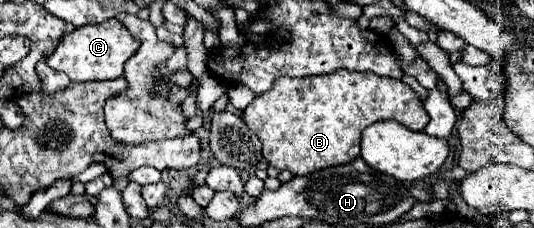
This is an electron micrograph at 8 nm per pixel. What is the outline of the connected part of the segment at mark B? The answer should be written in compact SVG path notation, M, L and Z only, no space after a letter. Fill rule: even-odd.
M336 70L308 78L276 78L274 86L256 96L244 110L246 126L262 142L264 160L296 176L352 162L360 154L358 144L362 130L386 118L410 130L424 130L430 122L422 100L408 84L356 70Z

